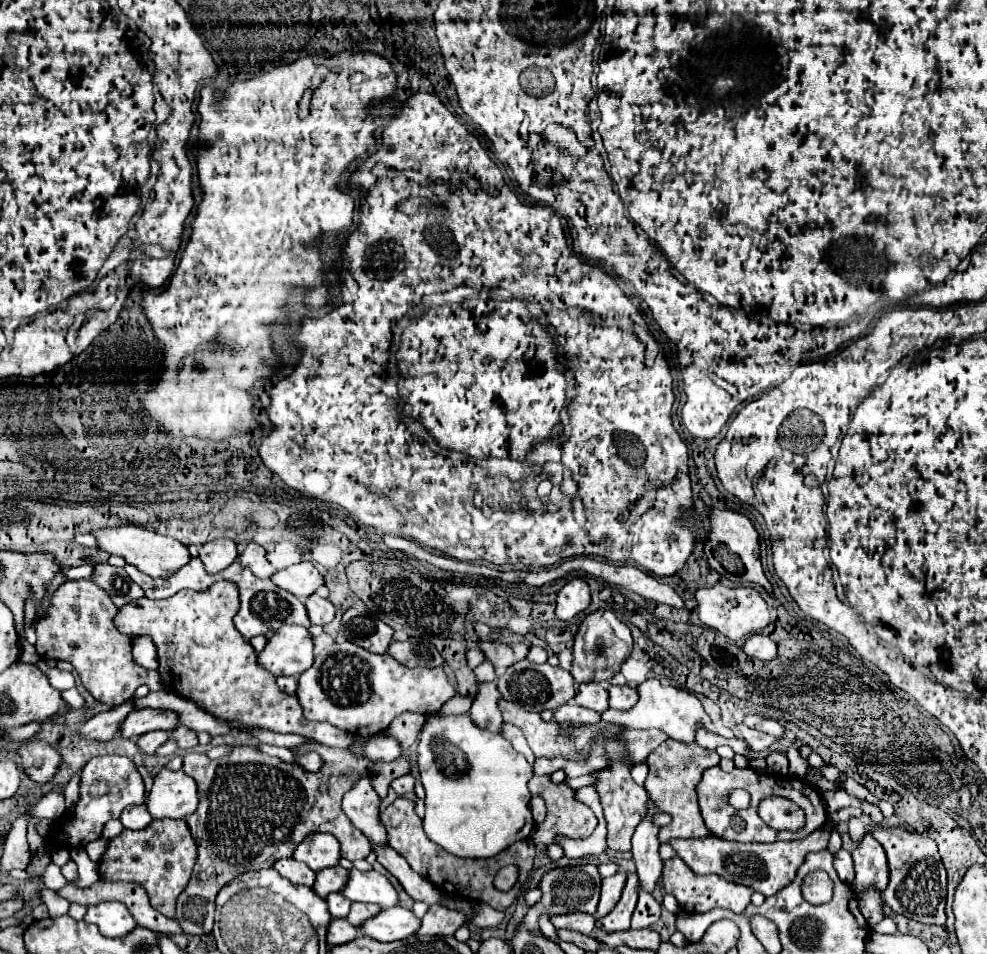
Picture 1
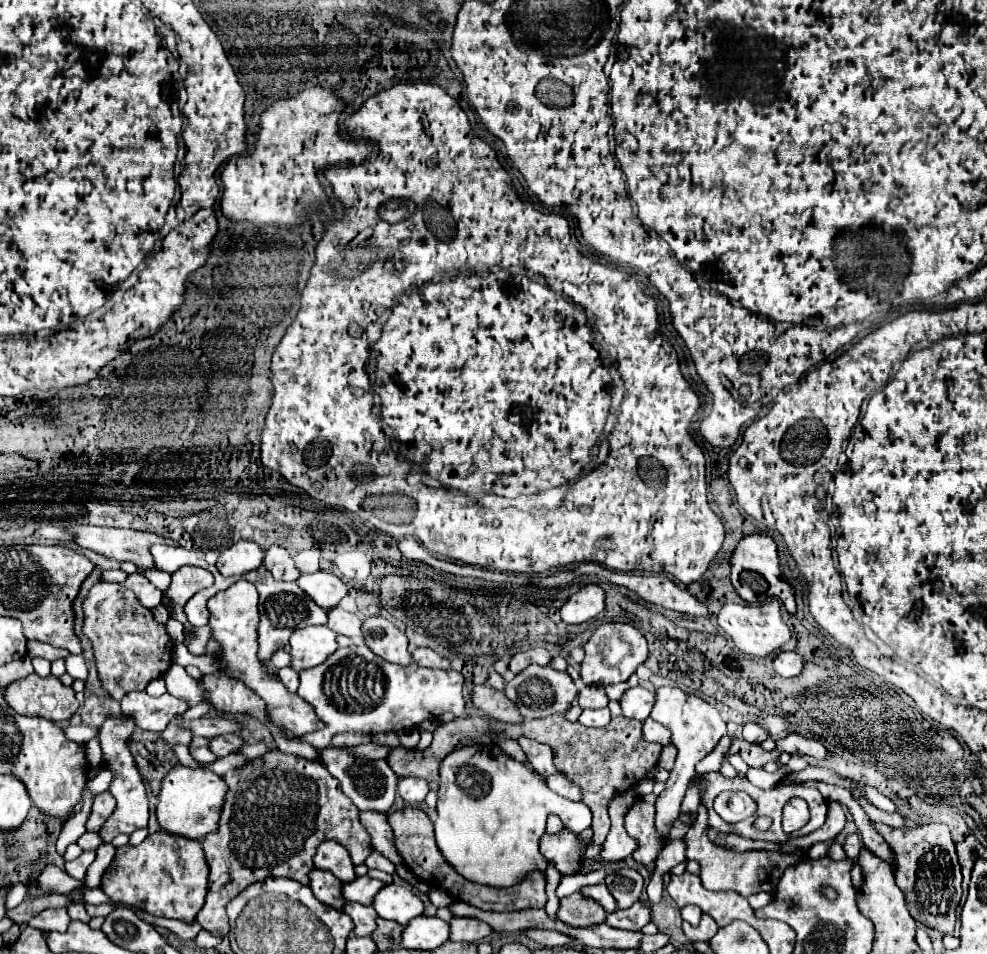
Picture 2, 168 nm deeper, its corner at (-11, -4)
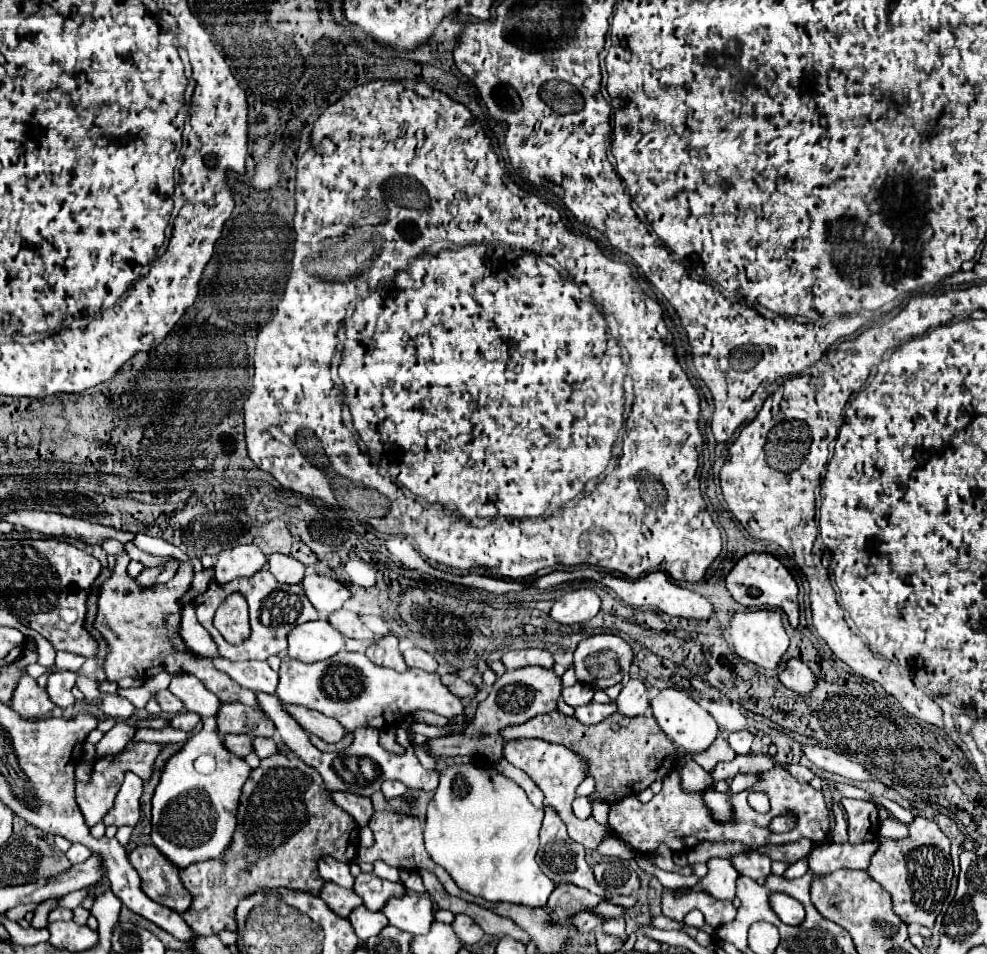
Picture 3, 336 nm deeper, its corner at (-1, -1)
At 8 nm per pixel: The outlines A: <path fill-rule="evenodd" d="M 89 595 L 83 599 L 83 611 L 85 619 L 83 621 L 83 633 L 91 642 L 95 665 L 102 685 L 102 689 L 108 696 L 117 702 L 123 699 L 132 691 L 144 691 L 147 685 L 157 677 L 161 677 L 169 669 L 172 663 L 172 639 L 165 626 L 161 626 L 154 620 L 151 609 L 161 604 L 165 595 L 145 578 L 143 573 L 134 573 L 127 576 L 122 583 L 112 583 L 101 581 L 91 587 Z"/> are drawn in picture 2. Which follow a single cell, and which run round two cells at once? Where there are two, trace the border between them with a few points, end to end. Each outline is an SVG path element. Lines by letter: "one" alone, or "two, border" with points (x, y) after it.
A: two, border (122, 583), (134, 596), (150, 610)

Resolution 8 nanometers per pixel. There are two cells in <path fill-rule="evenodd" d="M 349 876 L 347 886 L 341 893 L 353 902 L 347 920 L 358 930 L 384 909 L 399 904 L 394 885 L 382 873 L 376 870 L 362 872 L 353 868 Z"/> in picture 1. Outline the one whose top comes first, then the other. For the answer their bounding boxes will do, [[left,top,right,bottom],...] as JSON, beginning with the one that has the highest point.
[[341,868,399,910],[347,902,383,930]]

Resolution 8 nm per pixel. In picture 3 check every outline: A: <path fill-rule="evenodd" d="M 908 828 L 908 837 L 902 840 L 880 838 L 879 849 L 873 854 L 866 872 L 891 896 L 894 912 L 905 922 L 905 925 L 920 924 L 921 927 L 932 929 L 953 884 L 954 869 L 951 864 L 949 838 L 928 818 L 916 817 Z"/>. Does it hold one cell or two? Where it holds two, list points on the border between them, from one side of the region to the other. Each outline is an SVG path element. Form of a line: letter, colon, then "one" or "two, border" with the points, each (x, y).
A: one

